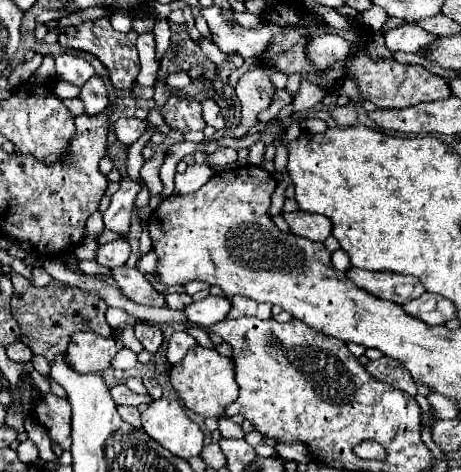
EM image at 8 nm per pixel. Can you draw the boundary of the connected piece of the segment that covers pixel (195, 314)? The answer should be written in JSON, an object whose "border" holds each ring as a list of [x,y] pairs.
{"border":[[[208,296],[200,302],[192,302],[186,306],[182,312],[190,324],[210,328],[216,322],[224,320],[230,310],[230,300],[228,298],[218,298],[218,296]]]}

